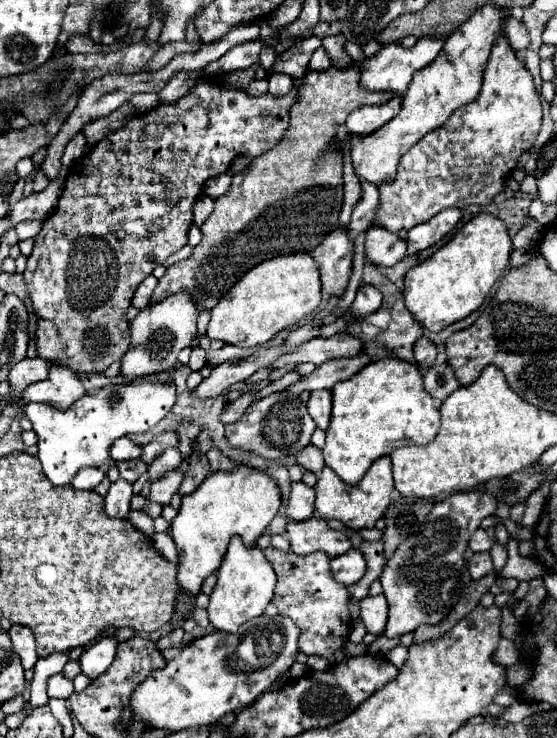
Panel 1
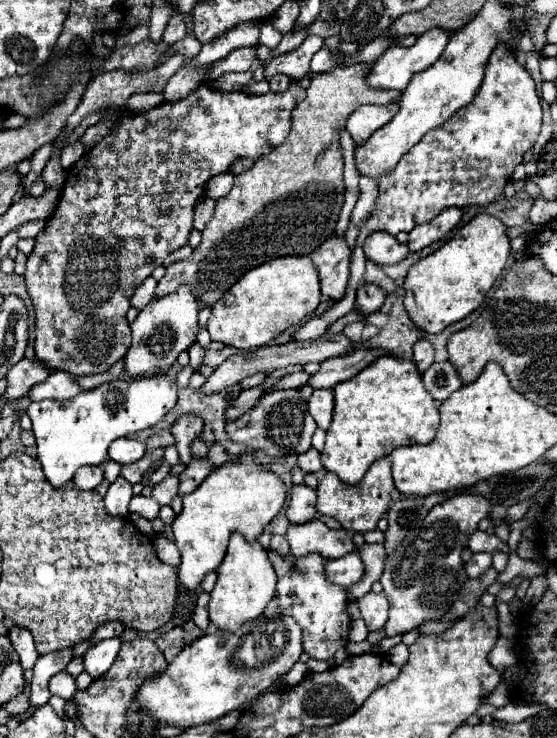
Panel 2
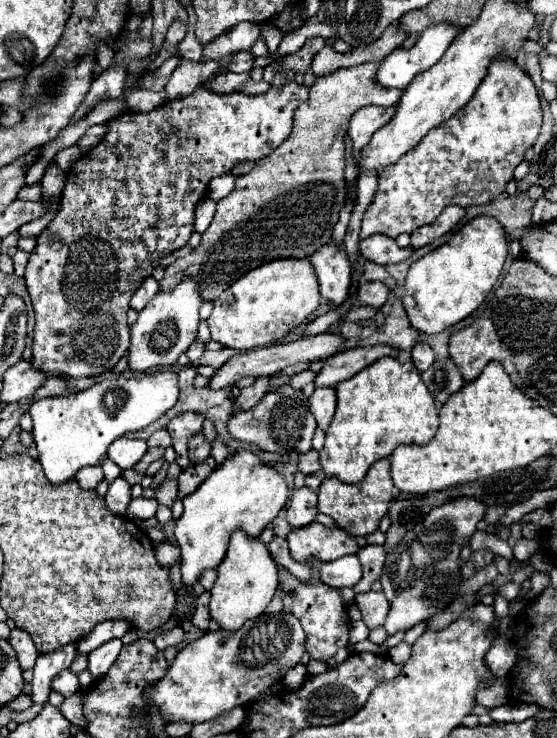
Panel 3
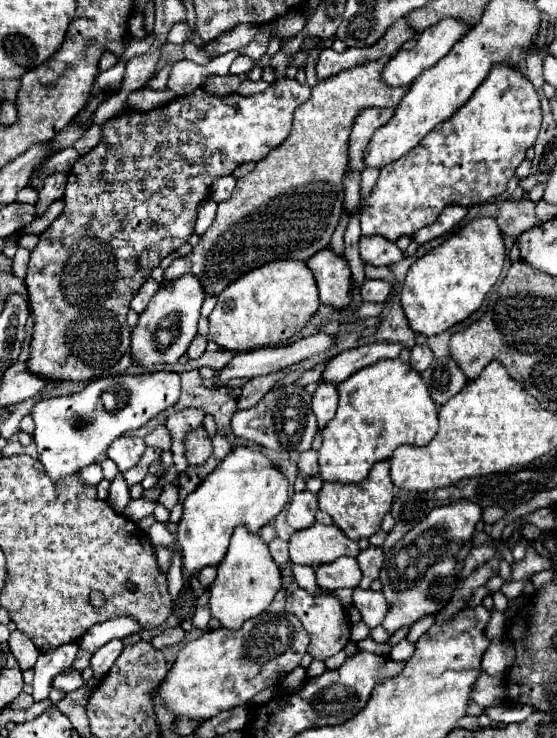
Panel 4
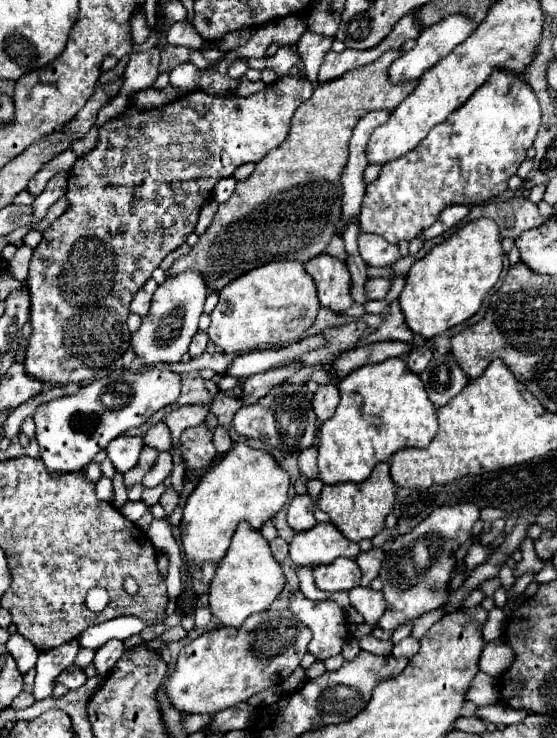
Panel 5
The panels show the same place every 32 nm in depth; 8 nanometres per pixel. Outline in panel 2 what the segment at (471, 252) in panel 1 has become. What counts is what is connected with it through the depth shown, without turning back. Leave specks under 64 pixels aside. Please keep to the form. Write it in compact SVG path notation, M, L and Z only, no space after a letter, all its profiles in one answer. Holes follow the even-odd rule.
M478 214L466 226L462 226L446 246L434 254L418 260L404 282L404 306L414 324L430 334L442 332L446 326L466 318L486 298L486 292L494 286L502 274L510 256L510 238L506 226L496 216Z

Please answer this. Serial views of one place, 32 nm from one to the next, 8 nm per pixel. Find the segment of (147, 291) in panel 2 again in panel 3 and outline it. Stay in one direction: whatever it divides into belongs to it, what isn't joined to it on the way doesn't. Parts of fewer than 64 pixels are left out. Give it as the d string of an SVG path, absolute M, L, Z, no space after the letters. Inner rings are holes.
M150 276L148 280L144 280L144 284L134 292L134 296L132 296L132 302L130 302L130 306L134 308L134 310L142 310L154 296L156 296L156 292L158 292L158 282Z

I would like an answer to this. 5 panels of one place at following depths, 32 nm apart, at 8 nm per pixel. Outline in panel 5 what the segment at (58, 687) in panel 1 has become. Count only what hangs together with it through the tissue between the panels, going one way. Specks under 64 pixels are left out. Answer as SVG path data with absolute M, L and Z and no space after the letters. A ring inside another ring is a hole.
M68 668L68 670L64 670L64 672L56 678L56 684L66 686L68 690L76 690L76 688L80 688L84 682L86 682L86 676L84 676L84 672L78 670L78 668L74 668L74 670Z

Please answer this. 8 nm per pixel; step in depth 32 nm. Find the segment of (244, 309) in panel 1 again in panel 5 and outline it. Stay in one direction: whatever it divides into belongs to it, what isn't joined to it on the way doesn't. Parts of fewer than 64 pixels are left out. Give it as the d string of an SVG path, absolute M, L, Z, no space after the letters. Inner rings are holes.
M282 260L282 262L264 264L264 268L254 268L252 272L240 276L240 280L234 280L232 284L228 284L224 292L220 292L220 300L210 314L212 322L208 328L208 336L222 352L230 352L230 354L242 354L258 348L272 348L276 344L288 344L298 340L302 332L312 326L318 308L320 308L320 302L318 302L314 280L306 272L302 262Z

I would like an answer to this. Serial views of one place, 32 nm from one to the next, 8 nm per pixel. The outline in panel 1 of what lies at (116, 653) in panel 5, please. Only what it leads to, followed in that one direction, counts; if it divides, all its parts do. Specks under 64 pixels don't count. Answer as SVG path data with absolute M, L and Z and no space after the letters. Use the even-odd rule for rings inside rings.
M102 638L100 642L84 650L84 654L80 656L82 674L88 676L90 680L100 676L112 664L112 658L116 654L116 644L118 642L114 638Z

